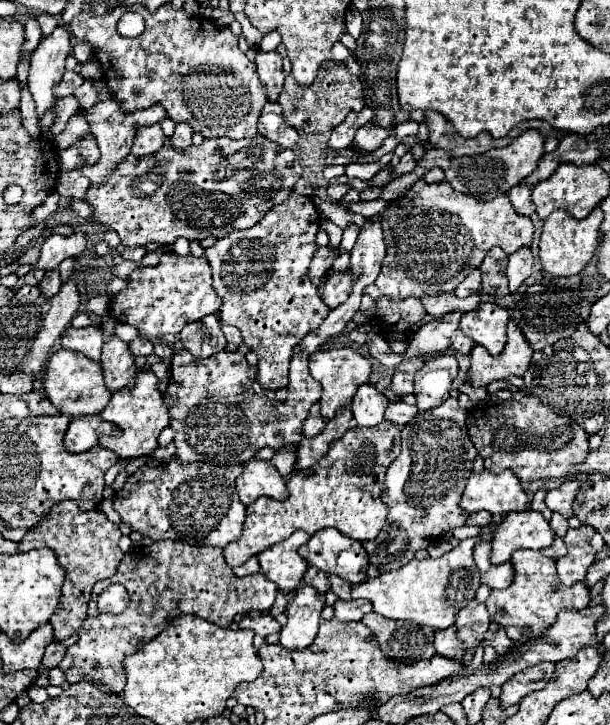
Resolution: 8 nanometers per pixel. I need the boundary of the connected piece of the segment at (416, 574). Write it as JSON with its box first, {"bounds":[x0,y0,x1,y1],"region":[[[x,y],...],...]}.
{"bounds":[351,523,493,629],"region":[[[493,523],[489,527],[483,527],[481,529],[481,535],[477,539],[467,539],[467,541],[461,541],[459,547],[451,549],[449,553],[445,553],[443,557],[439,559],[425,559],[425,561],[419,561],[419,559],[413,559],[409,561],[407,565],[391,571],[391,573],[383,573],[383,575],[377,575],[373,579],[367,579],[359,585],[355,585],[351,589],[351,597],[365,597],[373,603],[373,611],[387,617],[387,619],[403,619],[403,621],[415,621],[417,625],[429,625],[433,629],[447,629],[455,623],[455,617],[459,613],[461,607],[465,607],[465,603],[469,603],[469,599],[475,597],[475,591],[479,589],[479,571],[473,563],[473,545],[477,541],[489,541],[491,539],[491,529],[493,529]]]}

